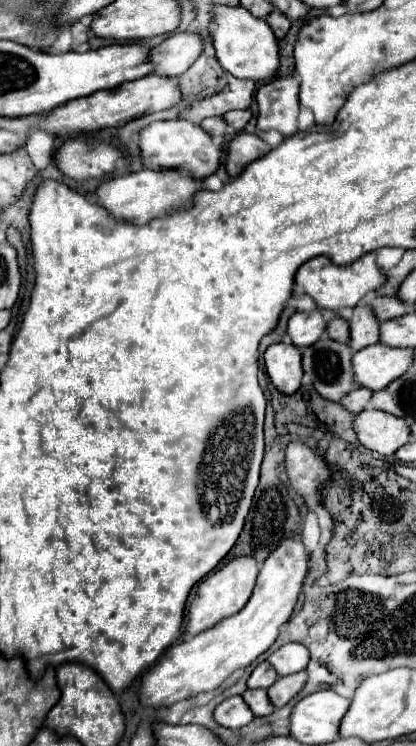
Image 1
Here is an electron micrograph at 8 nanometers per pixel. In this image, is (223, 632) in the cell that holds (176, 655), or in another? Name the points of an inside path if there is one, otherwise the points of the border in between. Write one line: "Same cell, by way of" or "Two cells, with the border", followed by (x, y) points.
Same cell, by way of (199, 661)

